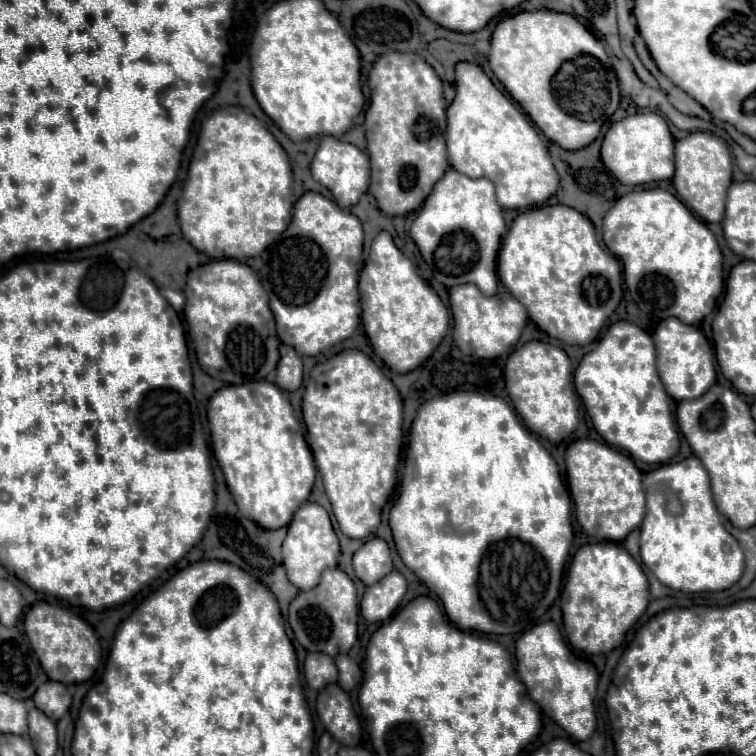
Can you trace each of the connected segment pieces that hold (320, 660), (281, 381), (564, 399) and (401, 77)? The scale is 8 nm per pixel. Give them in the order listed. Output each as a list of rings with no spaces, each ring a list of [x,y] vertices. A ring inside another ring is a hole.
[[[309,654],[305,660],[305,678],[309,688],[321,690],[327,684],[337,682],[335,660],[327,654]]]
[[[281,346],[281,362],[277,366],[277,386],[285,392],[295,392],[303,382],[303,362],[301,356],[289,346]]]
[[[527,342],[515,350],[505,364],[509,398],[525,426],[547,440],[565,440],[579,424],[579,396],[573,384],[573,366],[563,348],[545,342]]]
[[[415,52],[381,54],[369,72],[371,106],[365,114],[367,152],[371,158],[371,186],[377,206],[387,216],[417,210],[449,162],[445,148],[447,102],[435,70]]]

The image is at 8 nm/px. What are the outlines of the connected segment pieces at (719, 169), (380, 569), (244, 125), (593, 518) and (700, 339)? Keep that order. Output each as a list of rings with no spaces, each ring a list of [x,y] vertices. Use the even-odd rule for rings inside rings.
[[[691,132],[675,144],[675,176],[673,184],[689,210],[705,222],[721,222],[725,212],[725,196],[731,184],[731,154],[727,144],[711,132]]]
[[[383,538],[367,540],[353,556],[353,568],[363,584],[375,584],[393,570],[391,550]]]
[[[227,106],[213,112],[203,124],[189,166],[189,178],[179,198],[179,224],[183,236],[191,246],[211,259],[243,260],[259,256],[279,234],[283,234],[291,222],[291,210],[295,206],[295,196],[291,190],[293,174],[289,166],[289,156],[273,134],[259,124],[259,120],[245,112],[241,106]]]
[[[583,438],[569,444],[565,464],[575,516],[587,534],[599,540],[623,542],[629,532],[641,526],[645,516],[645,492],[641,486],[641,472],[627,454],[607,444]]]
[[[665,318],[659,322],[653,340],[657,348],[657,370],[671,398],[677,402],[699,398],[715,384],[717,372],[713,364],[713,348],[697,326],[683,324],[679,318]]]

